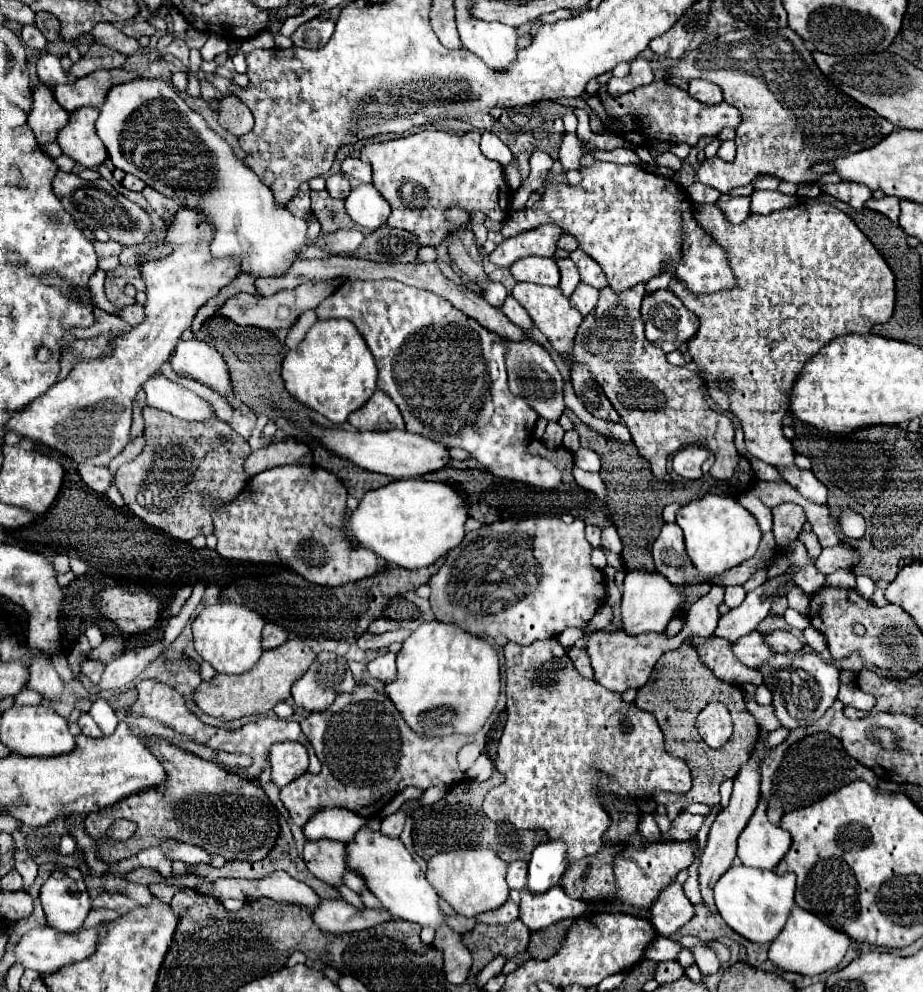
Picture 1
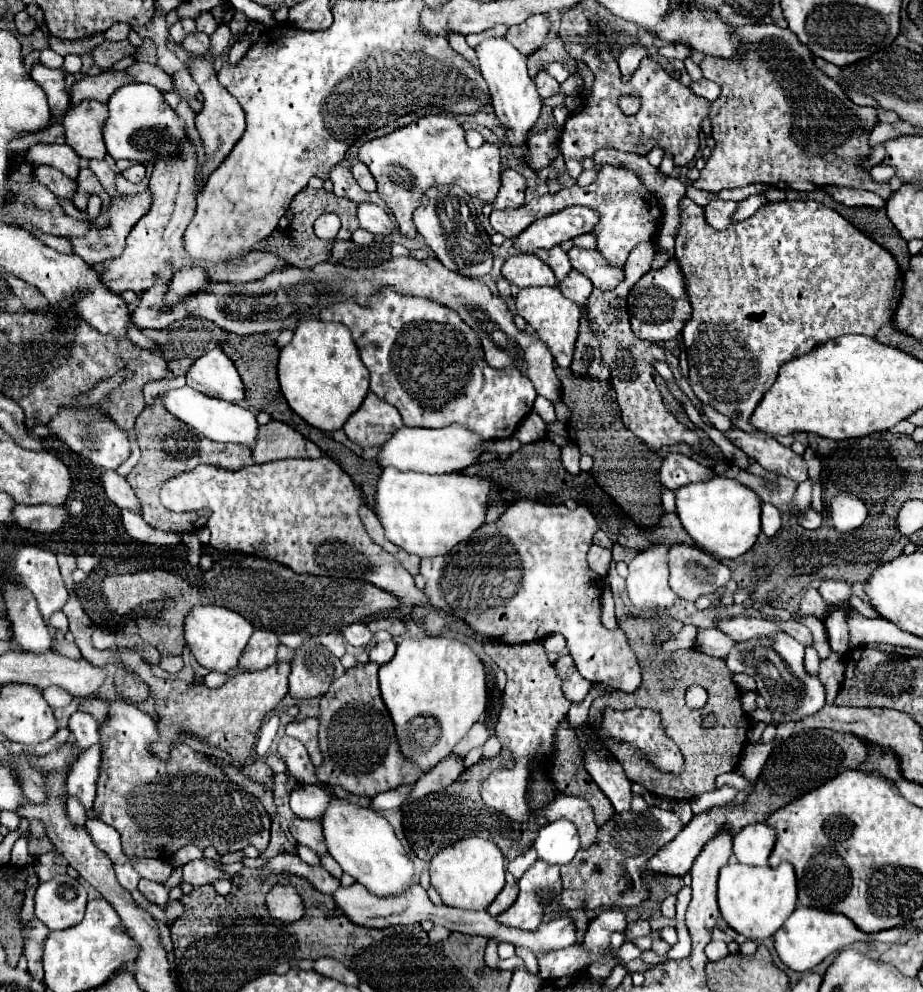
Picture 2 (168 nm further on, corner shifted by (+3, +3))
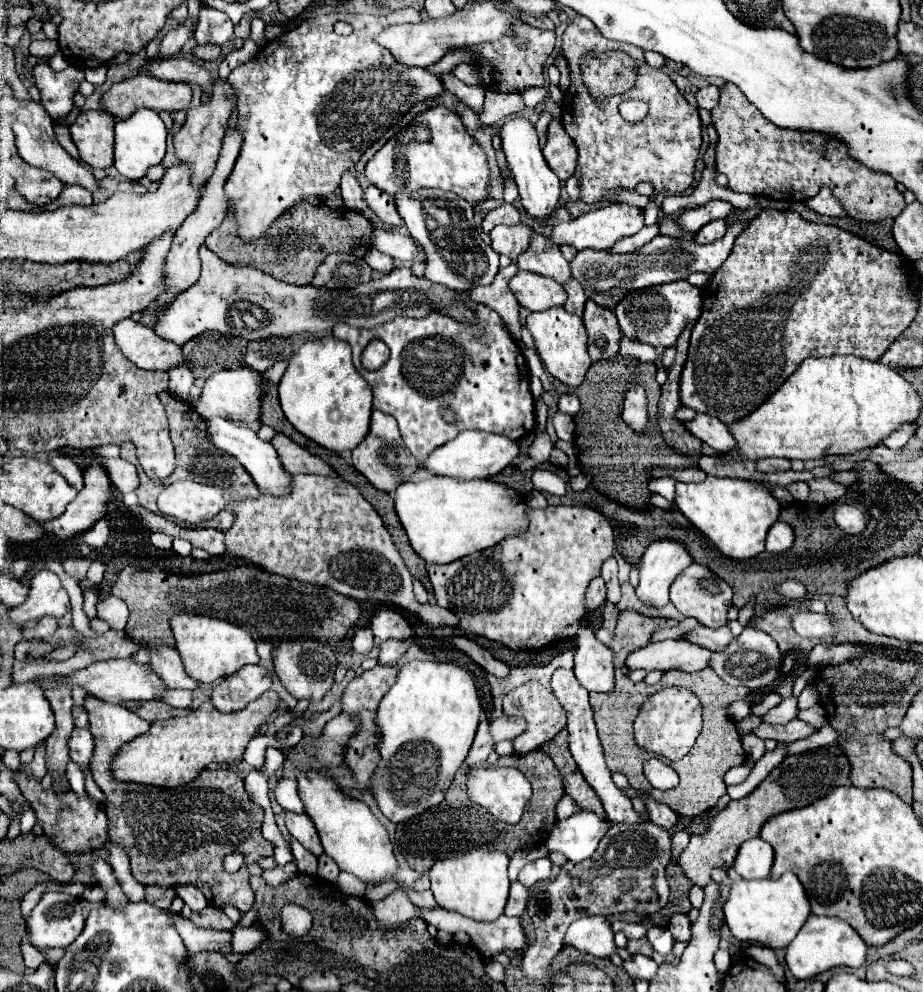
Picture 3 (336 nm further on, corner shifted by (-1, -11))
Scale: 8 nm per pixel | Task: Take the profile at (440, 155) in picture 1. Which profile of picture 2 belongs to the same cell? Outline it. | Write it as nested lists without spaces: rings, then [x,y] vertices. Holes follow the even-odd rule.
[[[428,114],[382,138],[370,140],[360,148],[358,158],[370,168],[378,184],[378,196],[390,208],[398,220],[400,234],[406,238],[416,236],[412,212],[422,200],[422,190],[430,186],[456,184],[470,196],[490,204],[500,188],[500,150],[496,146],[494,150],[470,148],[464,140],[464,128],[454,116],[448,114]]]

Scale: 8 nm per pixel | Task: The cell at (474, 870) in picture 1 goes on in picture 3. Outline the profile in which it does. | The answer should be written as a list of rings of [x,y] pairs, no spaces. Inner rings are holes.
[[[472,850],[464,856],[436,862],[430,870],[430,882],[438,906],[478,922],[496,920],[504,912],[508,900],[508,862],[506,854],[490,850]]]

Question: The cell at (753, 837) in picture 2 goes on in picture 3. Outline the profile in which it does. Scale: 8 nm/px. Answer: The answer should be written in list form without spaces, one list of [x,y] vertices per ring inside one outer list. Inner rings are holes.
[[[762,838],[746,840],[736,856],[734,870],[742,878],[768,878],[774,862],[774,850]]]

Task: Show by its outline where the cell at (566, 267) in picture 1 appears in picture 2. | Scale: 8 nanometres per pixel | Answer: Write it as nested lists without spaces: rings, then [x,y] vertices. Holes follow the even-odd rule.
[[[554,246],[554,248],[550,248],[550,250],[536,250],[534,254],[536,254],[540,260],[544,260],[544,262],[554,270],[558,282],[572,270],[570,260],[568,260],[568,254],[566,254],[560,246]]]

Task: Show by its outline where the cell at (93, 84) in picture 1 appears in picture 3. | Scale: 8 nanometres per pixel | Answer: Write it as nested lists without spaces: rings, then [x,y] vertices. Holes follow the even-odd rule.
[[[138,74],[134,78],[122,80],[118,84],[114,84],[100,100],[102,110],[106,110],[108,114],[112,114],[114,118],[126,118],[134,112],[134,108],[138,106],[148,106],[148,108],[156,108],[160,110],[168,110],[168,112],[176,112],[176,110],[184,110],[192,100],[192,90],[188,84],[180,84],[180,82],[164,82],[158,80],[154,76],[148,74]]]

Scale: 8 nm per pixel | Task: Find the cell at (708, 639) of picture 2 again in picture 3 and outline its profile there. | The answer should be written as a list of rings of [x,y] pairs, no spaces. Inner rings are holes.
[[[664,640],[664,642],[650,642],[648,646],[632,652],[626,660],[630,670],[644,668],[644,670],[684,670],[696,672],[700,668],[710,666],[710,656],[714,652],[708,648],[696,648],[688,640]]]

